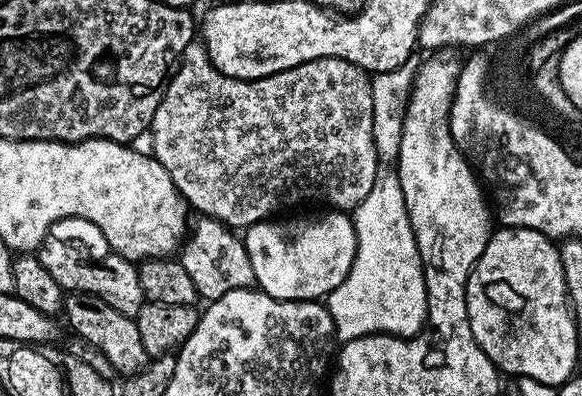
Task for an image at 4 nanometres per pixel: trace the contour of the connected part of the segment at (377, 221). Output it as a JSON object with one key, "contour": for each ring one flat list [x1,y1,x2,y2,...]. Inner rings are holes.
{"contour":[[380,173,375,179,369,196,353,211,355,224,355,255,353,264,341,285,327,295,325,305,335,322,335,337,343,342,352,342,366,334,394,334,396,338,413,338,423,329,427,321,427,300,429,282,423,275,425,264,419,255,419,249,409,224,405,208,405,196,401,192,398,173]]}

